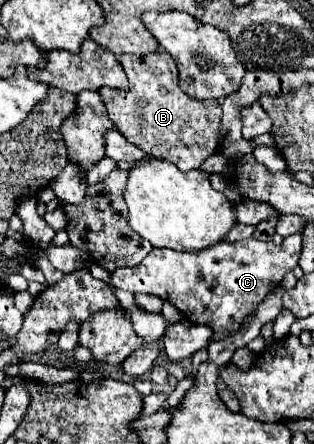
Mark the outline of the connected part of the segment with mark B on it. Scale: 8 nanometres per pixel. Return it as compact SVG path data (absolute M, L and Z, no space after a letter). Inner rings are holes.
M165 51L145 57L123 55L119 61L129 77L129 89L119 91L103 87L99 93L107 105L111 121L115 121L127 141L139 145L151 157L175 163L181 171L197 169L207 157L217 153L223 115L221 103L217 99L203 101L189 97L179 87L179 71L171 55Z

